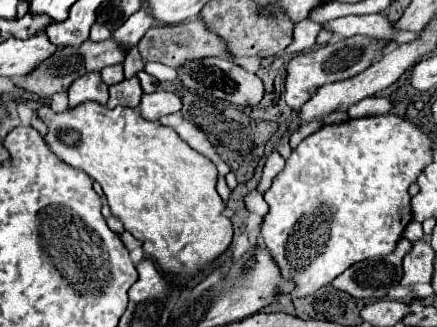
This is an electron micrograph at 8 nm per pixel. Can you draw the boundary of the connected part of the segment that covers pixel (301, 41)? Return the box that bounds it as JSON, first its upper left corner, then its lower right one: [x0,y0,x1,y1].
[285,19,321,53]

